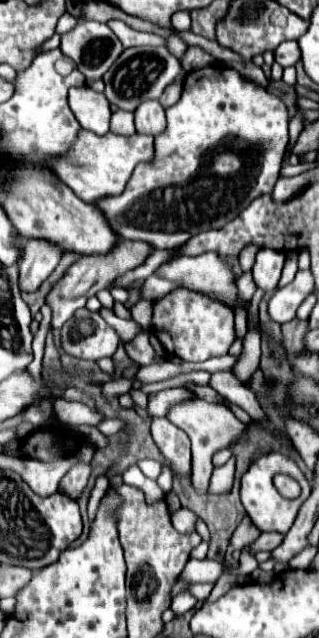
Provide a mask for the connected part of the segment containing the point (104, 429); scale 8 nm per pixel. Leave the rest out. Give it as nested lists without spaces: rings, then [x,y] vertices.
[[[103,419],[103,421],[97,425],[97,429],[99,429],[103,435],[107,435],[107,437],[119,433],[121,427],[123,427],[123,423],[121,423],[119,419]]]

